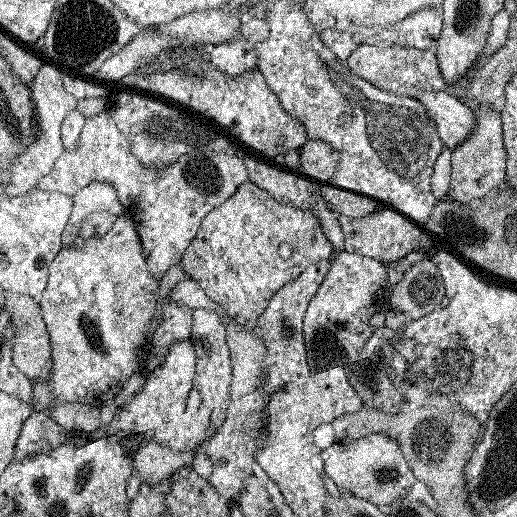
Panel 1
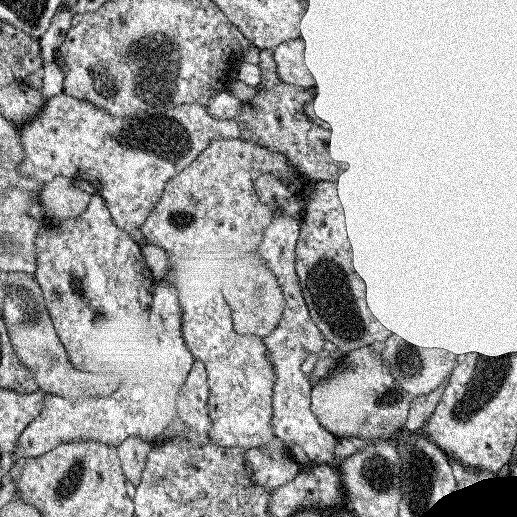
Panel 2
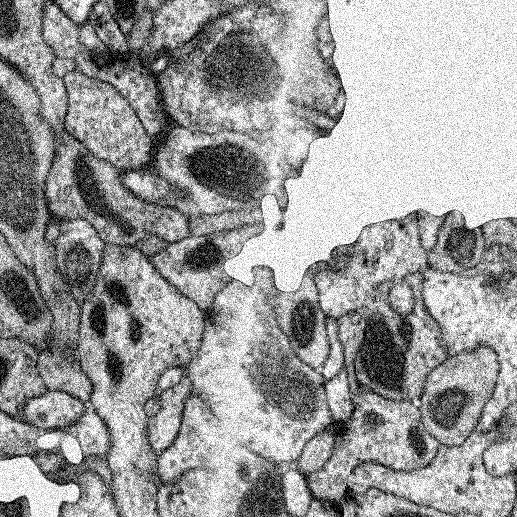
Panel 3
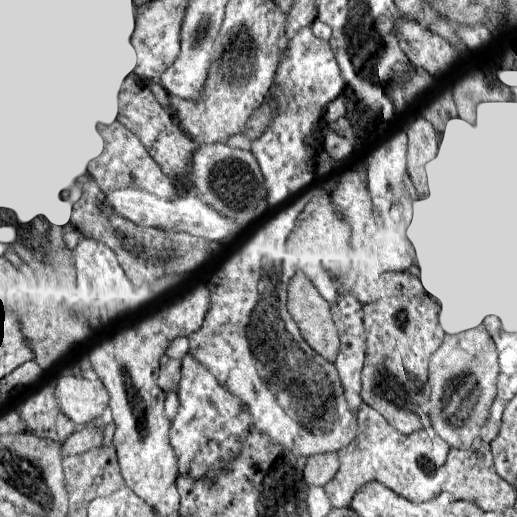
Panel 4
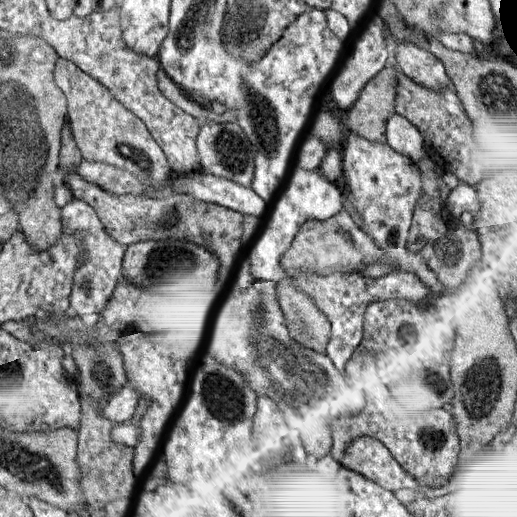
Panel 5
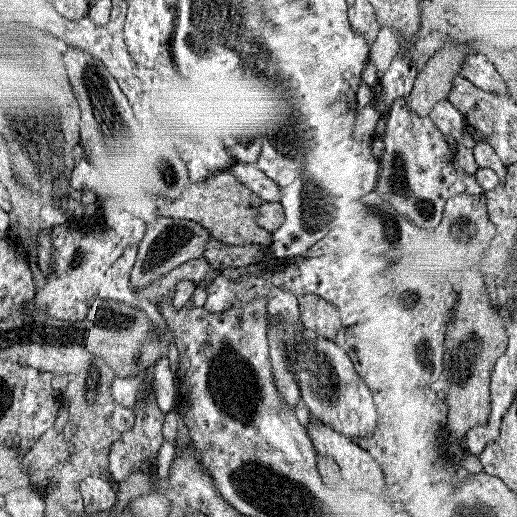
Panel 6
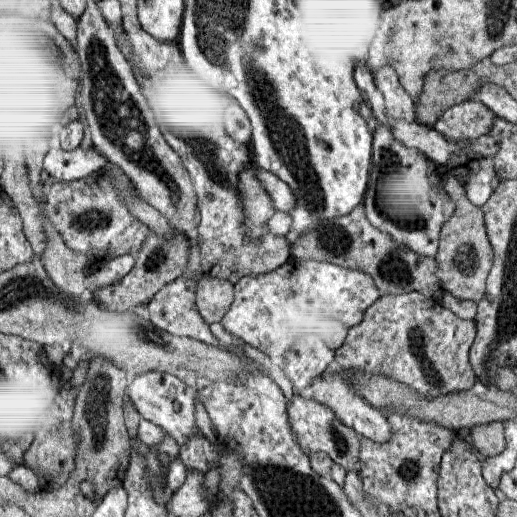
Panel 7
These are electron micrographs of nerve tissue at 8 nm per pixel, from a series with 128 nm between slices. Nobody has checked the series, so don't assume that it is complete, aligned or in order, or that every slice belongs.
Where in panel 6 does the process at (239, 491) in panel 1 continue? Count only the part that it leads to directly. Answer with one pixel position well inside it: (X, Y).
(331, 386)

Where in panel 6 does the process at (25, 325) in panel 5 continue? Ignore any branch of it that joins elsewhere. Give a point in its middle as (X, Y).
(92, 408)

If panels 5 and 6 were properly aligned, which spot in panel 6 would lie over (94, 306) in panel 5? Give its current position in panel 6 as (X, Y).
(108, 293)

